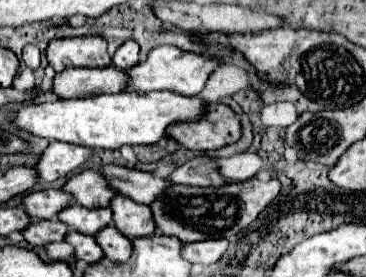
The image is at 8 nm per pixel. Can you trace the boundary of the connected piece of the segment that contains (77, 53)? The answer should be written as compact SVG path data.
M99 35L53 39L45 51L49 65L61 73L67 67L109 67L107 41Z

